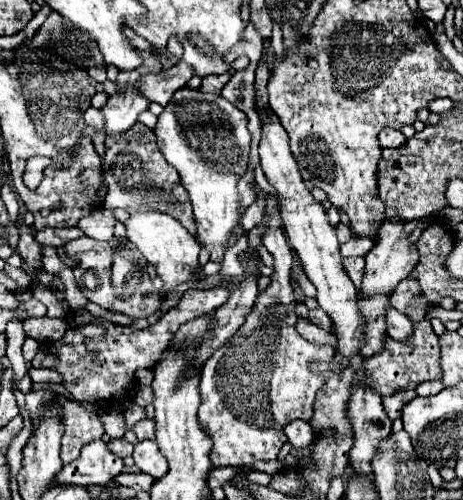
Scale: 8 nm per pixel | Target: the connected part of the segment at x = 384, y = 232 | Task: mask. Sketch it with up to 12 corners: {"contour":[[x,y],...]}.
{"contour":[[399,216],[369,250],[361,290],[389,294],[419,262]]}

